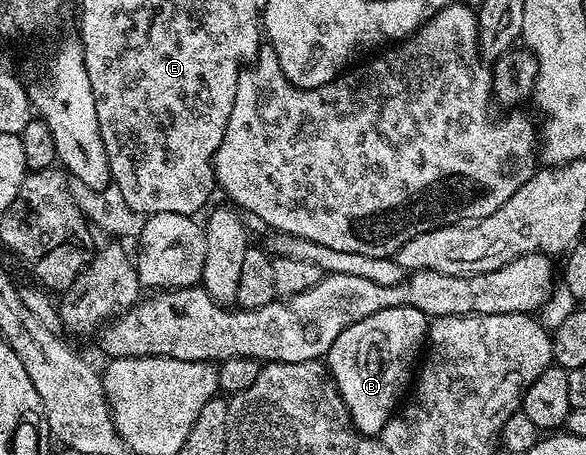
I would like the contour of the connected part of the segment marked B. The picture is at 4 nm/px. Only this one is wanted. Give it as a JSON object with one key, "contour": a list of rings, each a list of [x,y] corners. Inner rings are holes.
{"contour":[[[400,305],[354,322],[334,339],[326,354],[326,369],[352,418],[353,426],[361,434],[379,434],[397,408],[396,392],[400,389],[400,376],[416,349],[416,340],[419,337],[421,340],[425,325],[424,314],[419,313],[413,305]]]}

